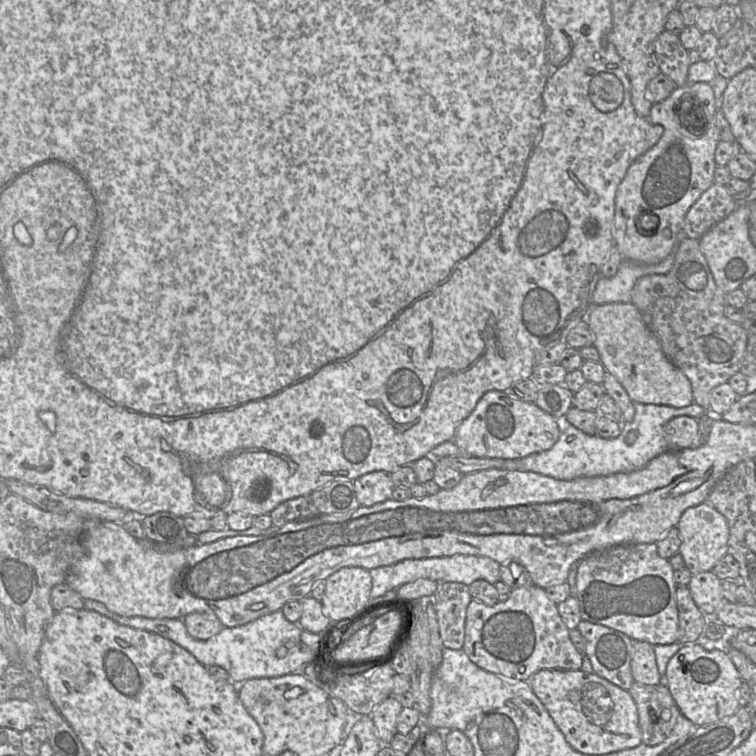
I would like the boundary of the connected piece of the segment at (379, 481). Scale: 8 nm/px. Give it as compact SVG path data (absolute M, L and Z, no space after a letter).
M384 471L367 473L355 479L353 483L360 506L364 507L392 499L395 488L390 474Z

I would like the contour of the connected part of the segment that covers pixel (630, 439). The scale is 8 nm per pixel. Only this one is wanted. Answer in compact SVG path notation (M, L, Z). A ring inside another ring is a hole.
M695 402L683 408L642 403L634 403L634 406L633 420L629 423L622 423L622 431L616 438L590 436L571 425L565 418L558 418L561 434L549 450L521 459L507 459L503 470L531 471L559 480L629 473L643 468L650 460L668 450L664 438L664 427L672 418L690 416L698 420L706 412Z

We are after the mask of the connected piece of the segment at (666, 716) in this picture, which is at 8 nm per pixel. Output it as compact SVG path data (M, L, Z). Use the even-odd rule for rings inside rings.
M633 682L628 692L637 706L642 742L648 746L663 742L681 715L668 687Z

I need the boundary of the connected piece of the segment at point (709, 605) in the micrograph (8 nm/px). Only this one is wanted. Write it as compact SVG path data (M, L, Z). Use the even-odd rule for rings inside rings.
M713 571L692 575L687 587L696 606L704 615L715 615L724 602L721 593L721 582Z

